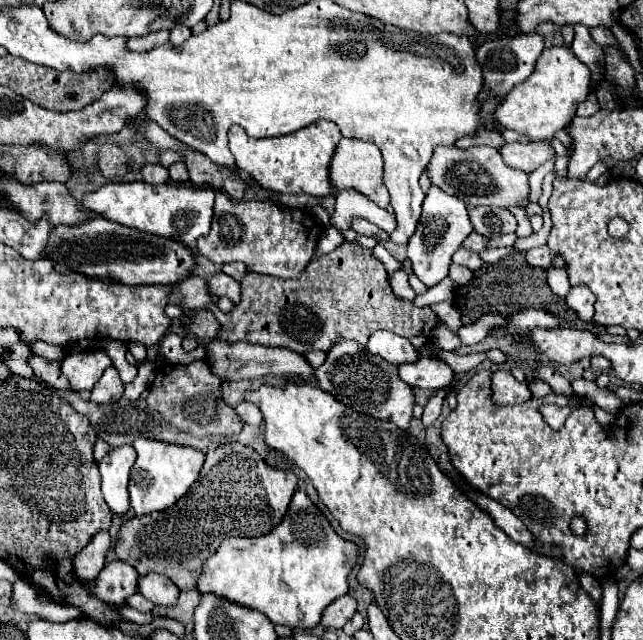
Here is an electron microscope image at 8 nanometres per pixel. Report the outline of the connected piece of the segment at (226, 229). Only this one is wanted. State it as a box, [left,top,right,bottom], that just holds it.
[198,191,322,279]

